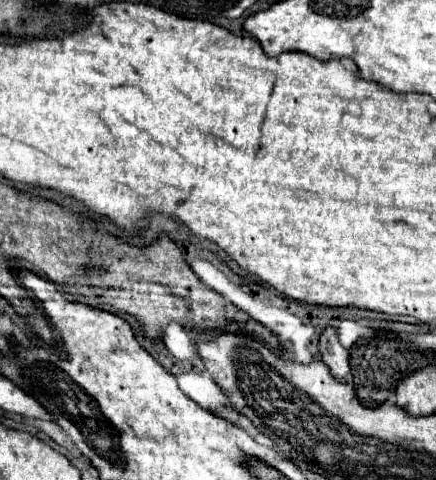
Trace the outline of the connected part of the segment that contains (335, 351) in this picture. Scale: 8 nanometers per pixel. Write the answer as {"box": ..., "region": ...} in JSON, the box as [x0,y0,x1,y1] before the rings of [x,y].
{"box":[318,327,350,381],"region":[[[324,327],[318,349],[322,355],[322,361],[330,367],[332,375],[338,377],[340,381],[350,381],[350,367],[348,367],[348,351],[340,345],[338,333],[334,327]]]}

